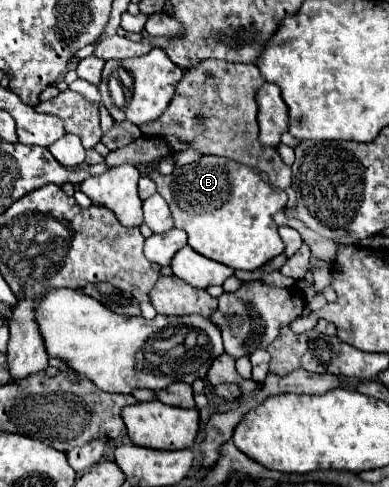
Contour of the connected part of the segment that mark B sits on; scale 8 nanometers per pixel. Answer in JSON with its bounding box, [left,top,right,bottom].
[137,156,287,270]

